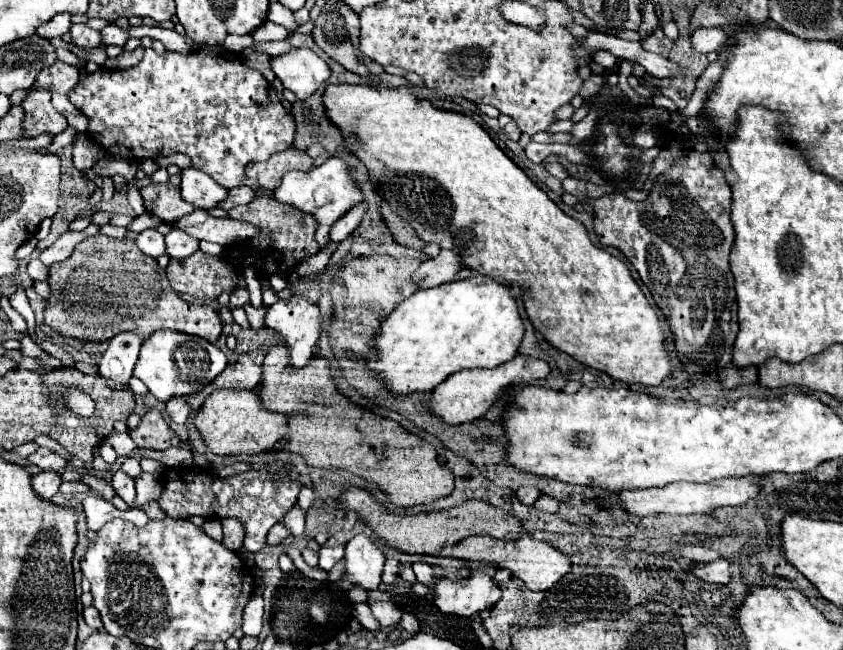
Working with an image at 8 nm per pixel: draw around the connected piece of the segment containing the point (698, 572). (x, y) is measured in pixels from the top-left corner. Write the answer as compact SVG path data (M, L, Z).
M717 558L717 560L707 562L707 564L691 566L689 572L693 576L697 576L699 580L711 582L711 584L727 584L731 580L731 576L729 576L729 564L723 558Z

